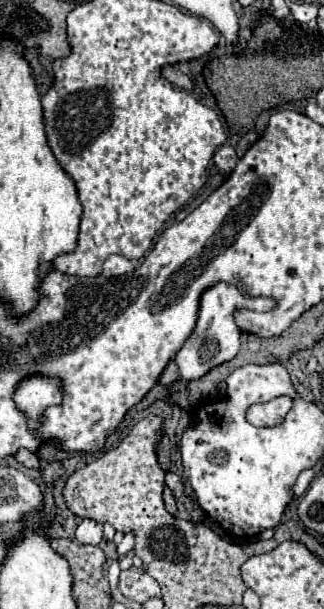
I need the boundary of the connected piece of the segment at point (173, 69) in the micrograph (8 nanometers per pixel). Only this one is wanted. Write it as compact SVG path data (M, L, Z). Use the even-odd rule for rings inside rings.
M166 65L162 67L162 77L168 79L172 85L180 87L180 89L192 89L192 81L188 75L184 75L176 65Z

